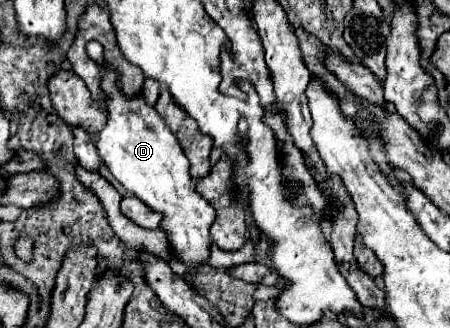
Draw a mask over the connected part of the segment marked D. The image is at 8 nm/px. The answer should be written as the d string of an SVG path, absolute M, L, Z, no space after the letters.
M97 40L87 44L87 56L101 68L101 92L107 110L107 122L97 134L97 152L103 164L111 170L133 196L143 200L149 208L163 212L161 228L167 232L175 258L189 270L207 260L211 248L209 228L215 220L213 206L195 190L195 180L189 172L189 160L183 154L179 140L173 136L163 116L157 114L141 96L125 96L119 88L119 72L109 68L103 56L103 46Z

